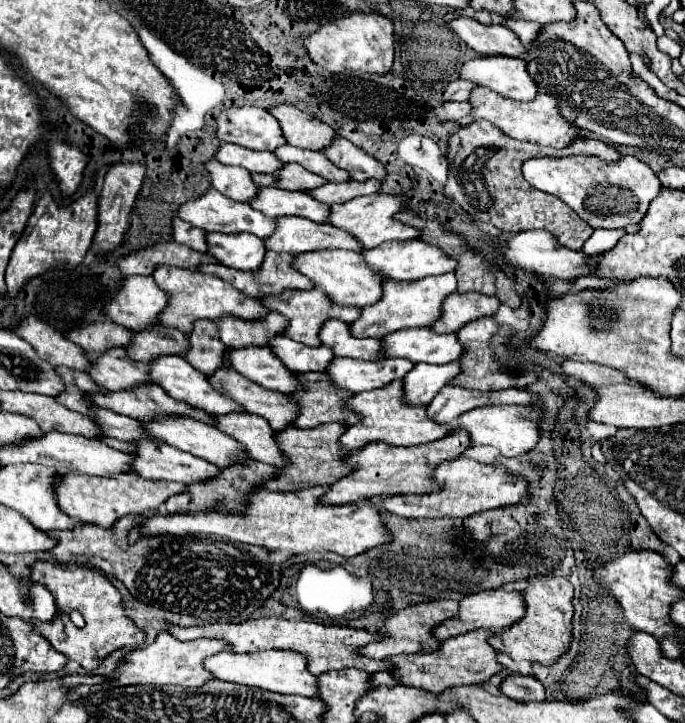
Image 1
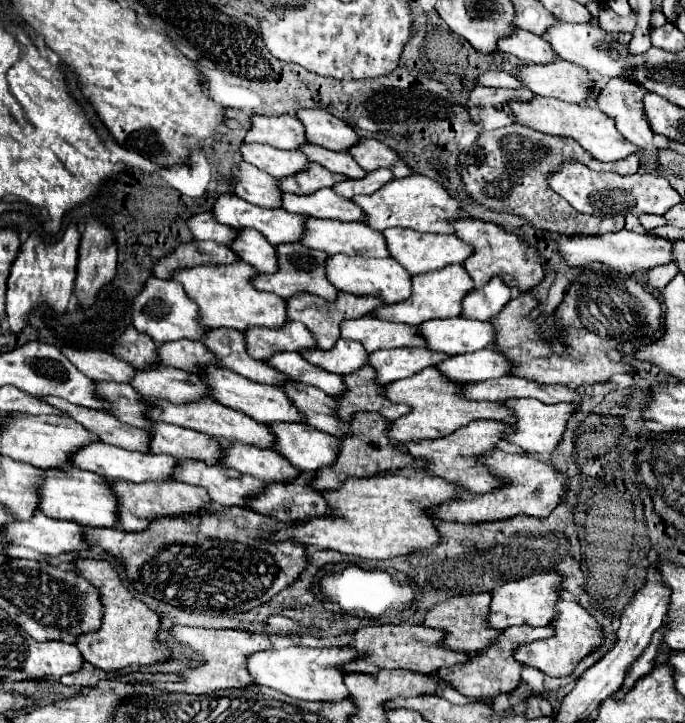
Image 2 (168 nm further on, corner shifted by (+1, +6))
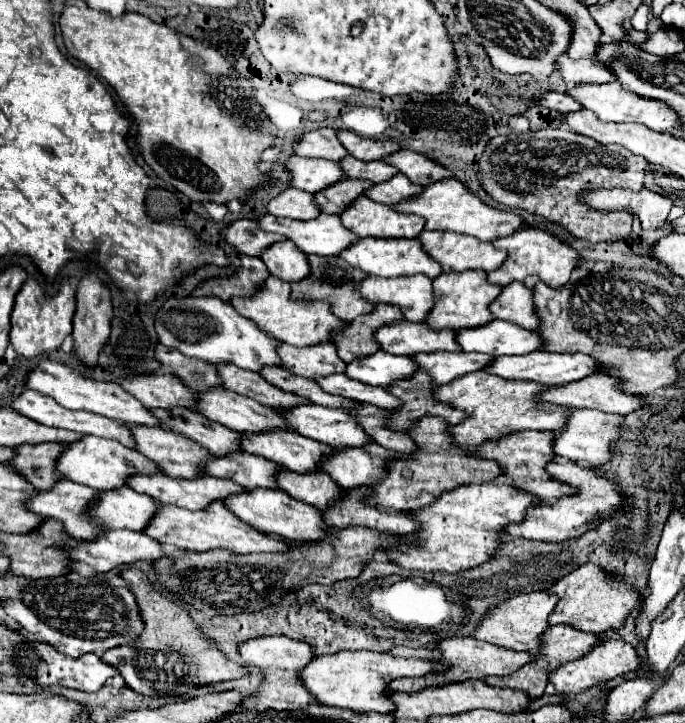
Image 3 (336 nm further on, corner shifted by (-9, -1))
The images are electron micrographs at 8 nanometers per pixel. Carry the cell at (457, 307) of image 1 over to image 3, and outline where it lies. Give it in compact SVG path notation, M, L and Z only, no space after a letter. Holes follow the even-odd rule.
M514 282L506 286L500 296L490 304L490 310L500 320L510 320L522 328L536 330L540 326L540 318L536 316L534 292L522 282Z

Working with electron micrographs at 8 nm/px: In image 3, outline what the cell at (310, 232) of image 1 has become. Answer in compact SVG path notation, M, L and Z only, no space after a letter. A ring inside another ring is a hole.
M362 238L358 240L350 250L342 252L342 258L350 262L352 266L362 268L370 276L382 276L382 278L396 278L396 276L412 276L412 274L424 274L428 278L436 278L442 274L442 266L424 252L422 242L418 238Z

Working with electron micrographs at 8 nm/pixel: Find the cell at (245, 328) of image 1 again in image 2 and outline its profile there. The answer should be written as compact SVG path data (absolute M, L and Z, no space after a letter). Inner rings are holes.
M288 321L280 327L248 327L244 331L246 351L254 359L268 359L268 355L274 355L278 351L300 351L308 347L316 347L316 341L312 339L312 333L296 321Z

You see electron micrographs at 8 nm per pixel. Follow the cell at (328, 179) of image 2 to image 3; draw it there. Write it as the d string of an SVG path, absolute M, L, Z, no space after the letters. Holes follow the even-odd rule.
M346 178L346 182L338 182L338 186L330 186L330 190L322 190L322 194L316 194L314 198L318 198L322 212L342 214L354 202L354 198L364 196L366 190L370 190L372 186L374 184L366 182L366 180Z

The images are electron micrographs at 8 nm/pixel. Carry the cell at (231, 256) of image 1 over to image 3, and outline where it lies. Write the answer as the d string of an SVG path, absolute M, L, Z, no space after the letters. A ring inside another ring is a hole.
M276 242L274 246L266 248L260 256L264 264L268 266L272 276L278 276L286 282L298 282L306 276L310 276L310 264L306 254L294 246L294 242Z

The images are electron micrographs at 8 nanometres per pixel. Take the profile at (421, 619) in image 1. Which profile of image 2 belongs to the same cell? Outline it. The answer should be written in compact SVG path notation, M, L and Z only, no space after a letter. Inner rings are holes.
M478 593L478 595L458 595L452 599L446 599L442 603L436 603L430 611L424 615L424 627L440 629L444 631L442 645L450 647L452 651L464 651L464 653L478 653L484 647L488 647L500 631L488 629L486 627L486 615L488 615L488 605L490 605L490 593Z

